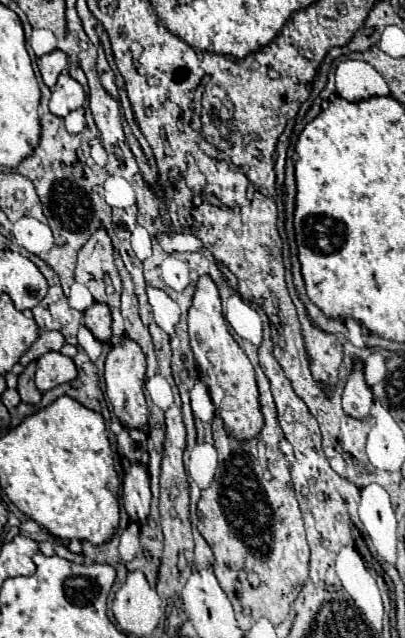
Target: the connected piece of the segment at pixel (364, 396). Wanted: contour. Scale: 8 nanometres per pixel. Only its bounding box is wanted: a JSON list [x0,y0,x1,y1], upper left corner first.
[343,360,373,420]

